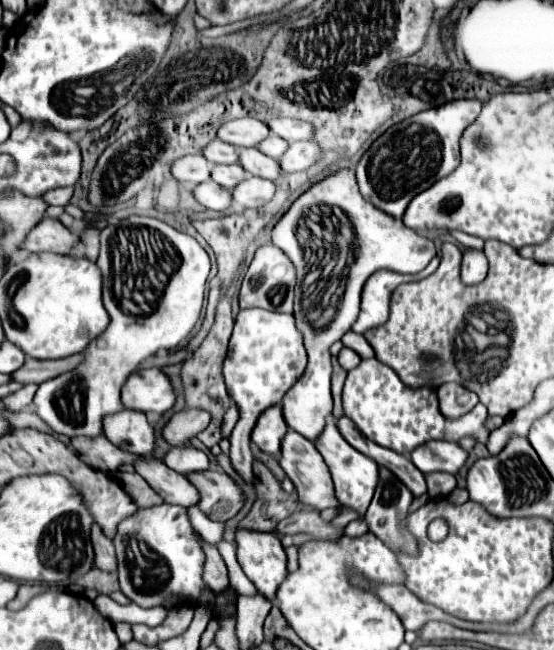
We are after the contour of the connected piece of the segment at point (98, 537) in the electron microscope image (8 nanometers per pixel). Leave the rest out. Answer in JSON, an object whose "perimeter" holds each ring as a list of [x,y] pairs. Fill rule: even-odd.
{"perimeter":[[[97,523],[91,529],[91,541],[95,549],[95,565],[103,571],[115,571],[117,569],[117,559],[115,559],[115,549],[109,537],[101,533],[101,527]]]}

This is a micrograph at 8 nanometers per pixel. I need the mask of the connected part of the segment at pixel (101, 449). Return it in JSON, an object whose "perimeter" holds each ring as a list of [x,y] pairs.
{"perimeter":[[[73,437],[71,447],[79,453],[79,457],[93,469],[115,475],[121,463],[135,463],[137,455],[121,451],[109,439],[101,437]]]}

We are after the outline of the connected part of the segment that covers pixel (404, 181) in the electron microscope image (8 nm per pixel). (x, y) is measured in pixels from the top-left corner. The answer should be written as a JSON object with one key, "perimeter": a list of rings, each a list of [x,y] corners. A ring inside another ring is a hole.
{"perimeter":[[[477,99],[447,101],[445,105],[415,113],[413,117],[389,127],[379,135],[357,165],[357,183],[361,195],[375,207],[393,217],[403,217],[409,201],[431,187],[437,179],[447,177],[459,165],[459,137],[463,129],[477,119],[483,103]]]}

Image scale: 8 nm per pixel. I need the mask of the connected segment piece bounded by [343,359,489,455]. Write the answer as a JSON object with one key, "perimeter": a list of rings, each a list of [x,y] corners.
{"perimeter":[[[363,359],[355,369],[349,371],[343,389],[343,409],[345,415],[353,419],[357,429],[365,433],[365,437],[383,447],[395,449],[401,455],[409,455],[415,447],[431,439],[457,441],[463,437],[473,437],[479,439],[481,443],[487,443],[489,437],[489,429],[485,425],[487,421],[485,405],[479,403],[459,419],[445,419],[439,411],[433,387],[421,389],[405,387],[397,373],[377,359]]]}

